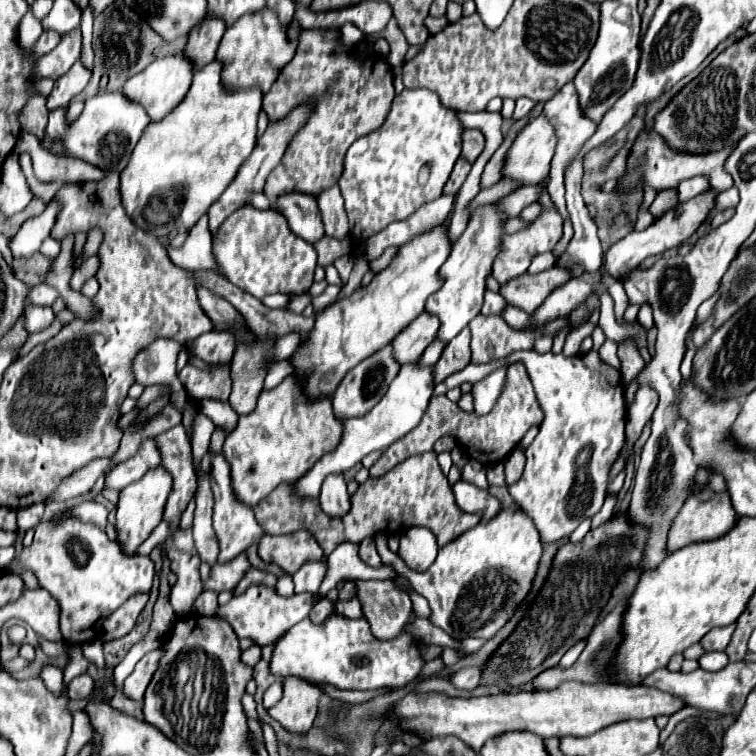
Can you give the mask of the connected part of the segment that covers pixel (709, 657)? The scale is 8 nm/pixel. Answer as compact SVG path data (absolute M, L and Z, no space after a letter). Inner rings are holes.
M705 653L699 659L699 665L705 671L719 671L719 669L723 669L727 665L727 655L725 653Z

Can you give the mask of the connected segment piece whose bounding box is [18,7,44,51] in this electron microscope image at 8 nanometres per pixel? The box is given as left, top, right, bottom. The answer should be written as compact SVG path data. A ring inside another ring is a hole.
M29 7L28 12L21 20L18 29L18 39L20 45L29 51L37 39L39 39L43 31L44 29L41 22L34 17L31 7Z

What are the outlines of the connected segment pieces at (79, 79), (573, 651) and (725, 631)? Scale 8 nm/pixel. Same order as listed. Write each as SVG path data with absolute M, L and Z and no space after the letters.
M81 61L75 63L75 67L63 75L59 81L55 81L55 87L51 91L51 97L47 99L47 105L51 109L61 109L71 103L75 95L79 95L85 85L89 83L89 71L81 65Z
M582 640L571 647L561 658L559 665L562 668L569 668L578 659L579 655L586 646L586 640Z
M735 625L711 629L711 631L705 635L705 639L701 641L701 645L705 647L705 651L725 651L725 647L727 647L729 641L731 641L733 629L735 629Z

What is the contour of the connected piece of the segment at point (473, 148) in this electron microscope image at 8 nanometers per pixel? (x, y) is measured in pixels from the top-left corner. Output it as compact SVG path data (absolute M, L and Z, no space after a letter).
M465 129L461 133L461 141L463 141L463 153L461 157L467 159L469 163L475 163L475 159L481 155L483 147L485 147L485 137L479 129Z

